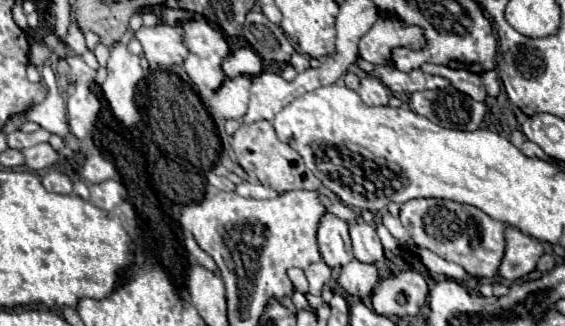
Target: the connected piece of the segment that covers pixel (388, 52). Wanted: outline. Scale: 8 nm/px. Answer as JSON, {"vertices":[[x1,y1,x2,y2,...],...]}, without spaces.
{"vertices":[[378,18,370,32,360,40,358,54,366,62,374,66,392,64,392,50,394,48,408,48,408,50,422,50,426,46,424,30,418,26,408,26,400,20]]}

